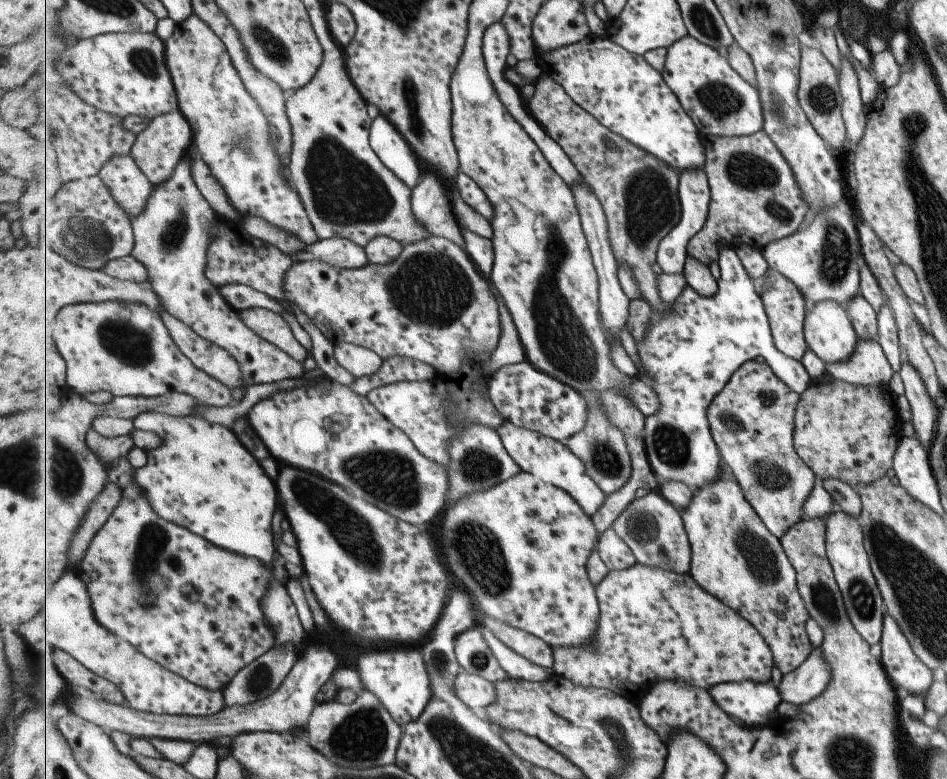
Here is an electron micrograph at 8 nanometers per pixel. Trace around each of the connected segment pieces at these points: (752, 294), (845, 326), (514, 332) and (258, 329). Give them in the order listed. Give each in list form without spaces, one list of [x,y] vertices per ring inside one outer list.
[[[721,242],[719,244],[719,256],[717,256],[721,268],[721,278],[717,280],[719,292],[715,296],[703,296],[701,292],[693,290],[693,286],[687,282],[687,288],[683,288],[681,296],[672,304],[675,306],[675,312],[661,314],[657,308],[652,308],[653,320],[647,330],[647,340],[635,341],[640,366],[648,376],[651,388],[659,394],[659,412],[648,416],[645,422],[644,437],[649,462],[660,481],[685,482],[694,489],[694,492],[699,492],[707,484],[713,484],[721,478],[722,453],[711,432],[709,411],[717,395],[723,392],[727,383],[743,364],[749,360],[764,358],[773,368],[773,372],[799,395],[805,392],[805,388],[809,387],[811,382],[802,361],[783,354],[781,349],[775,346],[765,304],[760,294],[755,292],[755,282],[747,272],[747,268],[743,266],[739,253],[728,245]]]
[[[823,300],[808,307],[805,314],[805,349],[811,350],[821,362],[843,362],[853,354],[857,337],[849,322],[846,308],[839,302]]]
[[[475,264],[475,266],[480,271],[480,275],[487,280],[487,284],[491,286],[490,292],[495,293],[495,298],[499,300],[499,308],[501,308],[503,334],[501,334],[499,346],[497,346],[495,352],[493,352],[493,356],[483,364],[483,370],[485,370],[489,382],[499,368],[527,361],[528,358],[525,352],[525,346],[523,346],[523,342],[521,342],[518,328],[513,320],[513,316],[511,316],[509,306],[507,306],[507,302],[503,300],[499,288],[493,284],[491,276],[485,276],[485,274],[483,274],[483,270],[479,268],[479,264]]]
[[[255,307],[239,311],[239,316],[253,332],[282,348],[291,358],[299,362],[305,362],[309,358],[309,351],[297,340],[289,322],[281,314]]]

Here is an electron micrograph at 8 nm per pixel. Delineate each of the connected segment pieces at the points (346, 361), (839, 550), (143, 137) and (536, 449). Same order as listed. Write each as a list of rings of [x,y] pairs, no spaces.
[[[339,342],[335,345],[335,356],[339,364],[349,370],[355,378],[377,374],[383,366],[383,358],[377,352],[351,342]]]
[[[831,512],[827,514],[825,526],[826,555],[831,556],[831,568],[835,568],[835,580],[839,592],[842,594],[846,614],[854,625],[855,632],[869,644],[880,642],[881,620],[886,614],[885,605],[873,575],[871,574],[869,560],[865,548],[865,534],[862,532],[856,518],[847,516],[846,512]]]
[[[181,110],[157,116],[144,131],[138,133],[132,148],[133,160],[155,186],[163,184],[173,176],[178,163],[194,147],[193,137],[191,124]]]
[[[505,421],[505,424],[496,431],[502,436],[507,452],[510,452],[523,471],[531,472],[533,476],[569,492],[589,516],[592,517],[605,504],[607,495],[599,484],[587,474],[583,460],[573,454],[569,446],[555,438],[539,434],[537,431],[515,426],[509,421]]]

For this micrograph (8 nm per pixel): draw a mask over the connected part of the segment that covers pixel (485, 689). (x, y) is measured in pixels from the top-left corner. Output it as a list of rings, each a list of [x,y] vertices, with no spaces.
[[[462,670],[457,676],[455,686],[457,696],[478,713],[491,704],[497,704],[497,686],[482,676]]]

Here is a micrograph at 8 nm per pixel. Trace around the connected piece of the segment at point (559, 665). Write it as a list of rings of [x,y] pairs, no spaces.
[[[638,562],[627,570],[610,570],[595,590],[601,618],[593,642],[589,646],[553,647],[555,674],[565,676],[579,686],[607,689],[640,705],[650,689],[665,680],[681,680],[709,691],[721,682],[736,679],[767,684],[773,676],[774,653],[761,632],[739,612],[707,592],[690,572],[675,574]]]

